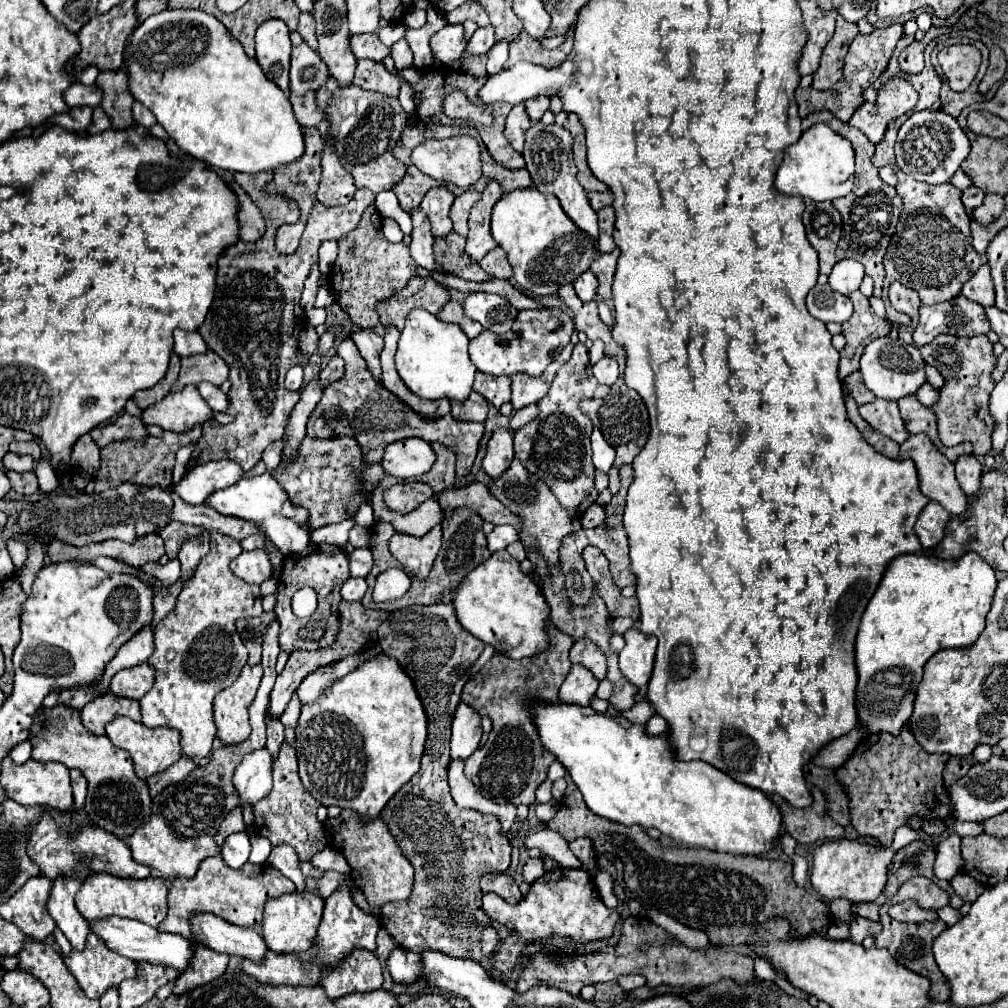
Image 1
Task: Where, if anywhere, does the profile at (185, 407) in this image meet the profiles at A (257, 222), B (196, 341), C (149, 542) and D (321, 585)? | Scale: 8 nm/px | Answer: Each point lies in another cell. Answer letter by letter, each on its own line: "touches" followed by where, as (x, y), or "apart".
A: apart
B: apart
C: apart
D: apart

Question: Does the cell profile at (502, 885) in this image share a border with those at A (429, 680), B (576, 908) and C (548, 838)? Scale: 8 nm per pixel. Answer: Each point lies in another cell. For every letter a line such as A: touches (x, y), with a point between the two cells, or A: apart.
A: touches (486, 874)
B: touches (502, 897)
C: apart

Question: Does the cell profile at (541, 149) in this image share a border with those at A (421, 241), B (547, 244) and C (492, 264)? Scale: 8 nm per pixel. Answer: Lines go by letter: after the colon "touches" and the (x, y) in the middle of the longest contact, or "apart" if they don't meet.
A: apart
B: touches (565, 211)
C: apart

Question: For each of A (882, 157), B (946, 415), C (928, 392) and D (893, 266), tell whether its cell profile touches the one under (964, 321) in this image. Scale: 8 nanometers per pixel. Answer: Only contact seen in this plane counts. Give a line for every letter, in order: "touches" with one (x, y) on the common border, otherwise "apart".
A: apart
B: touches (951, 335)
C: apart
D: touches (940, 301)

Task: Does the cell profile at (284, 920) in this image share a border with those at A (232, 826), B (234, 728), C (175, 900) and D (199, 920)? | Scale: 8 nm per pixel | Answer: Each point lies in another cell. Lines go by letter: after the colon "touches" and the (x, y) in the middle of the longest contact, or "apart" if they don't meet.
A: apart
B: apart
C: touches (271, 898)
D: touches (263, 939)

